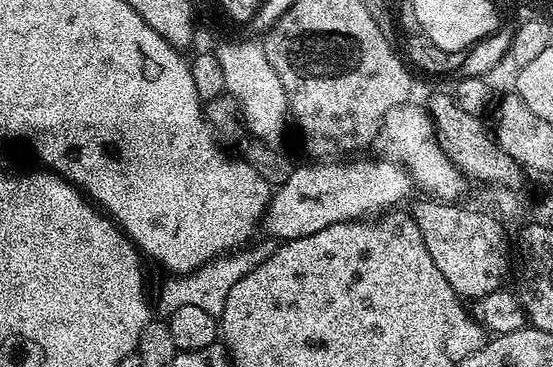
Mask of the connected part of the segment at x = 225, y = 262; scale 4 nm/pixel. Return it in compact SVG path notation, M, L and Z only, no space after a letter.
M266 236L263 239L263 242L255 241L231 254L216 257L215 260L196 268L192 272L165 277L166 280L160 288L158 298L156 300L155 297L154 300L155 307L157 304L161 313L159 315L167 318L172 316L179 307L197 306L211 316L218 318L222 310L225 309L227 295L230 294L231 287L277 252L279 243L273 237Z

